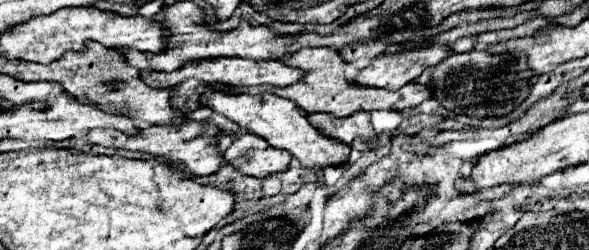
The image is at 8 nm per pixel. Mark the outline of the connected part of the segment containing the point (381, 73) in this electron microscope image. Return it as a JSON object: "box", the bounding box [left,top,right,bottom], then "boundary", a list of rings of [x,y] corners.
{"box":[351,44,451,90],"boundary":[[[435,44],[435,48],[419,48],[419,52],[403,52],[403,56],[377,56],[367,68],[359,70],[351,82],[357,86],[399,90],[403,84],[419,78],[425,68],[439,64],[449,54],[451,52],[447,52],[443,44]]]}

